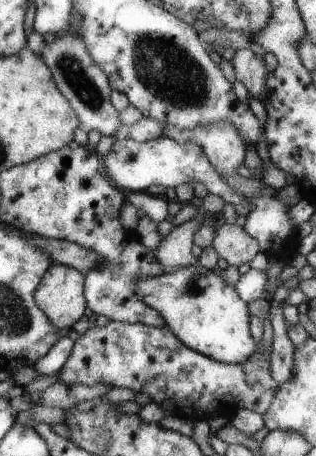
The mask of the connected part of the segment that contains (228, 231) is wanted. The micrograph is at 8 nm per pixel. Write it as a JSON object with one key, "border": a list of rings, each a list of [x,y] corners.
{"border":[[[224,223],[214,230],[212,249],[232,267],[238,268],[244,263],[250,263],[261,252],[256,239],[241,226]]]}

